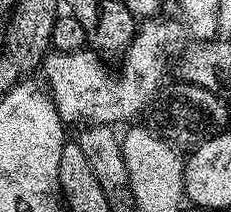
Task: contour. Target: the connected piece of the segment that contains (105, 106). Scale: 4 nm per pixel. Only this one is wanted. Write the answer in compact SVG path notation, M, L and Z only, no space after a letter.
M153 21L140 24L137 36L131 41L129 50L124 52L121 72L116 75L105 68L100 54L92 49L75 52L59 51L46 54L43 60L44 82L53 97L53 104L62 123L66 125L128 124L153 98L165 83L165 70L171 67L171 59L165 56L161 44L161 31Z

